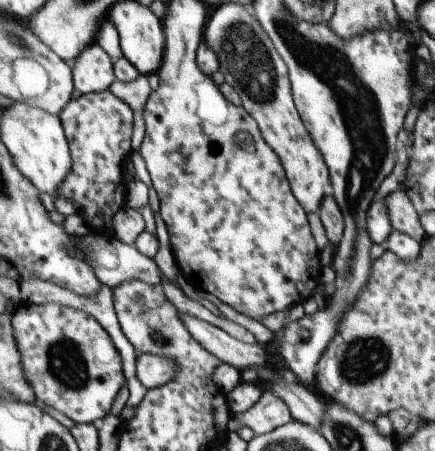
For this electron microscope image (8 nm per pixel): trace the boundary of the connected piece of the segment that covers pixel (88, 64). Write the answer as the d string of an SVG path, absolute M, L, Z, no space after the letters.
M98 42L87 45L71 63L74 87L87 95L108 90L116 79L113 63Z

